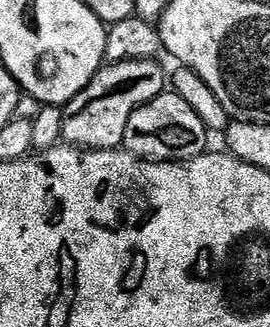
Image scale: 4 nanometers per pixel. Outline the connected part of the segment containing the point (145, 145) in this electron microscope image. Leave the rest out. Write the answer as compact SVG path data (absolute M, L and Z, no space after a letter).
M166 91L151 99L151 103L143 103L143 107L139 107L139 111L135 111L131 119L127 119L123 149L143 161L190 161L210 148L209 137L211 138L210 130L206 129L203 119L199 119L199 115L191 111L190 105L179 99L177 93Z

